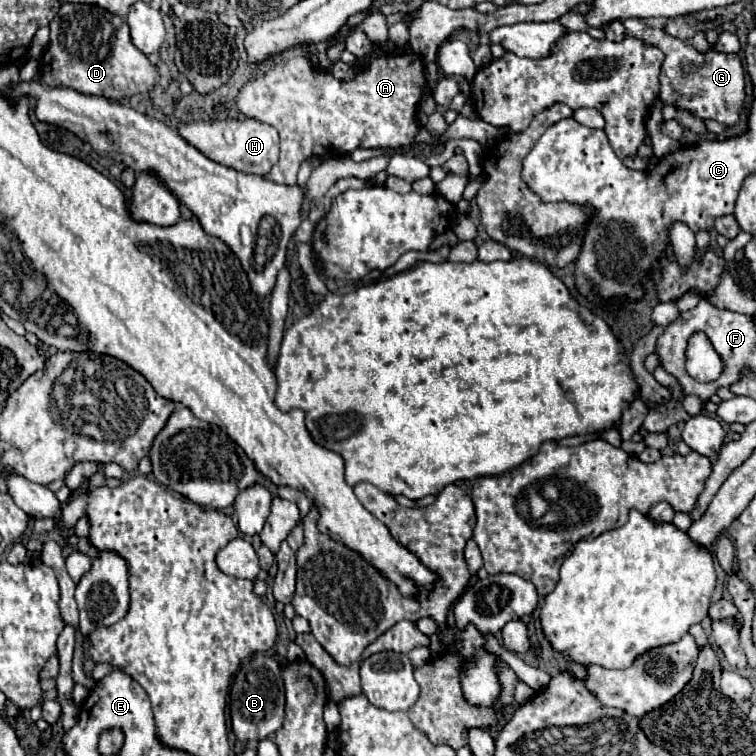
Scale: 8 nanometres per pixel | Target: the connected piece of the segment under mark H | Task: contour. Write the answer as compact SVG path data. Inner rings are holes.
M223 118L223 120L199 120L199 122L181 122L177 126L179 136L195 146L199 152L203 152L213 162L219 162L227 168L247 172L247 174L267 174L273 164L279 160L279 136L277 130L269 124L263 124L259 120L235 120L235 118Z

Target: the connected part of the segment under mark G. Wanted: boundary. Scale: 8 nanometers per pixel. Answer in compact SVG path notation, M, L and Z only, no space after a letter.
M639 18L621 20L625 30L631 32L633 38L639 38L645 46L657 46L663 54L663 68L661 68L661 94L663 102L671 102L679 108L689 110L691 114L699 116L701 120L717 120L721 124L733 126L739 120L739 110L745 98L745 72L737 54L721 54L721 52L705 52L699 54L695 48L679 38L669 36L663 28L651 28Z

